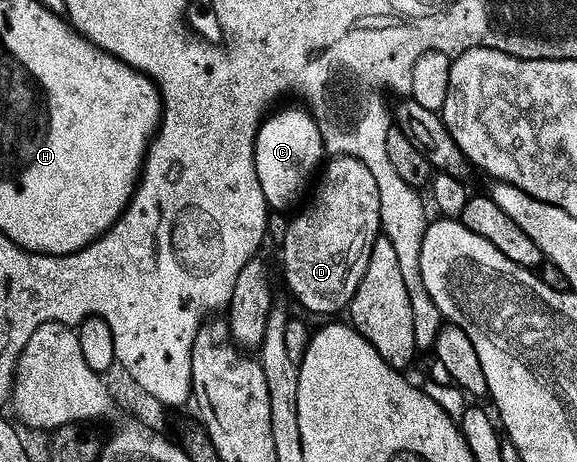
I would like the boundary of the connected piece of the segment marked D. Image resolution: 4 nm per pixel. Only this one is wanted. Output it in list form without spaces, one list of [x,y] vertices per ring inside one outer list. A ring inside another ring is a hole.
[[[333,156],[323,168],[319,173],[320,185],[312,201],[289,222],[284,232],[284,280],[293,298],[306,311],[324,316],[320,318],[328,318],[331,312],[343,313],[354,298],[354,290],[358,290],[362,274],[366,274],[366,262],[370,262],[372,244],[381,235],[382,229],[378,182],[374,182],[374,174],[366,170],[363,162],[357,156]]]

